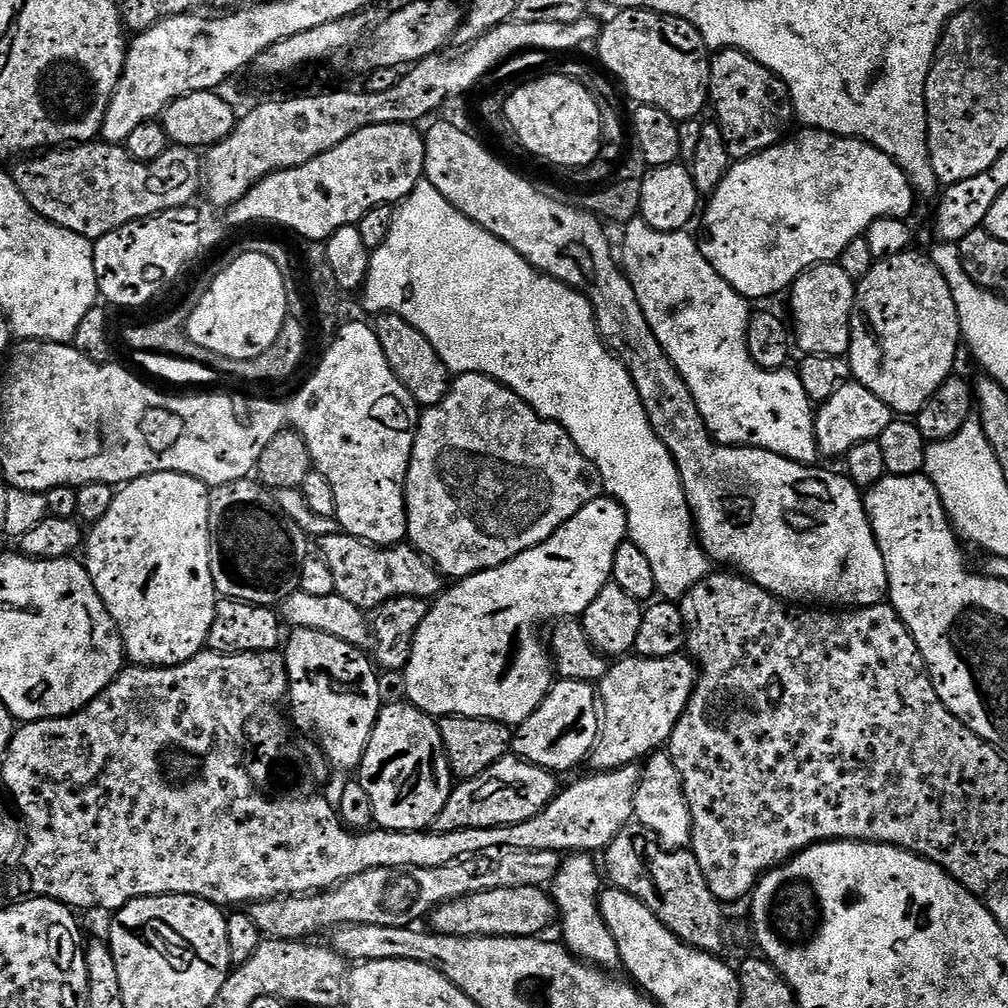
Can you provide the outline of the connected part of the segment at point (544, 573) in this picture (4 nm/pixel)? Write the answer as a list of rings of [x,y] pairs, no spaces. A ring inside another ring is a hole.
[[[597,498],[592,500],[582,510],[578,510],[553,536],[546,538],[538,546],[518,554],[507,560],[505,564],[499,564],[496,568],[487,568],[476,572],[473,576],[466,576],[455,581],[453,588],[445,587],[440,595],[431,601],[426,618],[422,626],[418,626],[418,634],[412,643],[408,664],[402,670],[404,676],[404,688],[408,691],[407,699],[415,708],[421,708],[433,718],[445,716],[469,716],[479,720],[497,720],[500,724],[519,726],[529,720],[539,710],[541,702],[546,698],[554,683],[554,664],[550,659],[549,649],[540,641],[540,627],[543,624],[551,625],[553,622],[567,620],[569,618],[583,617],[584,611],[598,598],[602,591],[612,579],[612,567],[614,566],[614,554],[621,544],[621,537],[616,537],[616,523],[622,520],[622,509],[620,504],[608,498]]]

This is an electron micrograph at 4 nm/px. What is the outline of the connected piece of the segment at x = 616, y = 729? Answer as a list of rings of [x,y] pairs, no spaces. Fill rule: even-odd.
[[[684,654],[657,660],[617,659],[598,681],[602,719],[596,746],[588,757],[589,765],[597,773],[605,773],[643,761],[663,749],[672,737],[674,726],[688,709],[697,679],[697,665]]]

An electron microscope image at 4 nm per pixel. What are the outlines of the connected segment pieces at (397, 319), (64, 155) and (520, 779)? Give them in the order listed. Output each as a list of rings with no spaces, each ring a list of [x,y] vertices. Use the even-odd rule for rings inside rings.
[[[377,315],[374,327],[378,334],[378,342],[382,342],[386,362],[390,362],[394,374],[402,382],[402,386],[406,386],[408,393],[416,399],[417,405],[431,406],[442,402],[450,387],[450,373],[442,362],[438,350],[434,350],[429,340],[400,316]]]
[[[80,142],[75,146],[61,147],[59,150],[32,154],[20,162],[17,168],[11,169],[12,180],[32,211],[60,228],[85,236],[91,242],[101,240],[107,232],[118,226],[126,226],[135,220],[145,220],[148,216],[156,216],[160,212],[169,212],[171,208],[191,205],[196,191],[200,192],[202,188],[201,157],[193,149],[184,147],[169,146],[157,160],[145,162],[133,158],[127,147],[119,143]]]
[[[509,754],[482,774],[464,778],[453,787],[438,821],[444,830],[453,828],[505,828],[535,821],[559,793],[557,775],[521,757]]]

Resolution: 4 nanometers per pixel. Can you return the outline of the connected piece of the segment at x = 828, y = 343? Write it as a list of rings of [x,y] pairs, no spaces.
[[[839,263],[818,264],[793,282],[792,324],[794,344],[810,356],[844,358],[852,341],[852,310],[856,306],[857,281]]]

